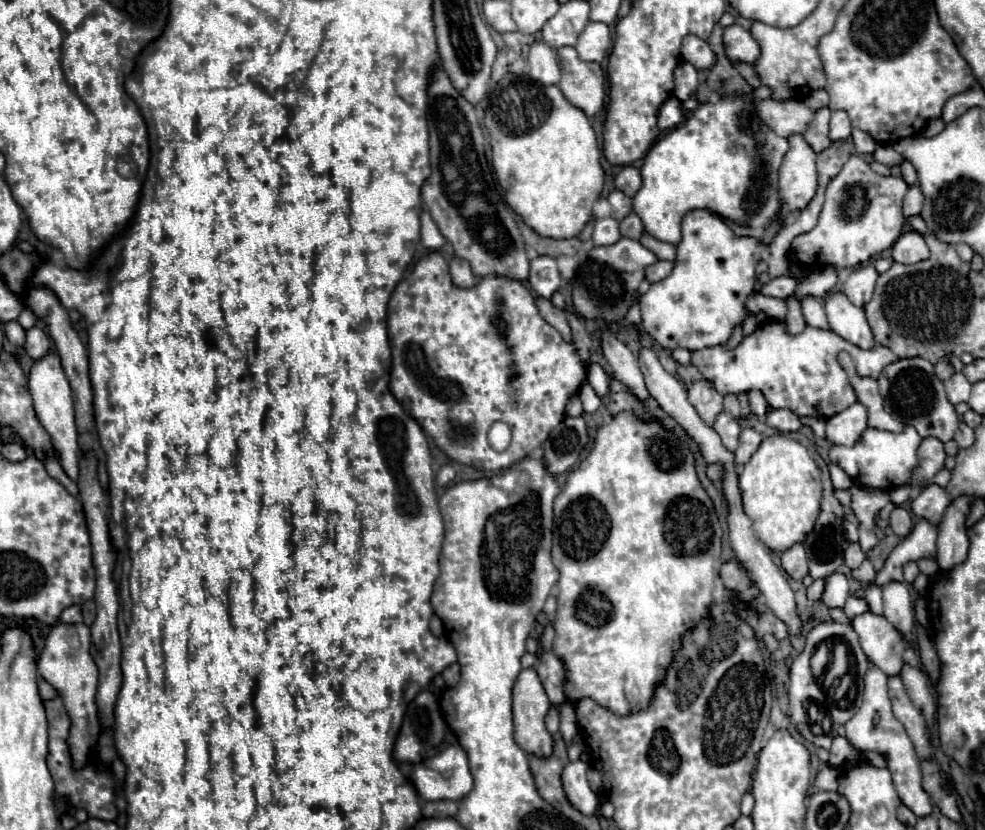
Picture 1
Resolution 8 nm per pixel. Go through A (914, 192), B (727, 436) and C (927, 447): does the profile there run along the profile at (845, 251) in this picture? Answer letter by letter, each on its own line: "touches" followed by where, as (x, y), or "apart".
A: touches (902, 204)
B: apart
C: apart

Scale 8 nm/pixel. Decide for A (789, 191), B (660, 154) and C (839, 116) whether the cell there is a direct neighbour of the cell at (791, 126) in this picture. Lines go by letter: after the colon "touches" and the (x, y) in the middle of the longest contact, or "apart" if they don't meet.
A: touches (795, 133)
B: touches (767, 125)
C: apart

